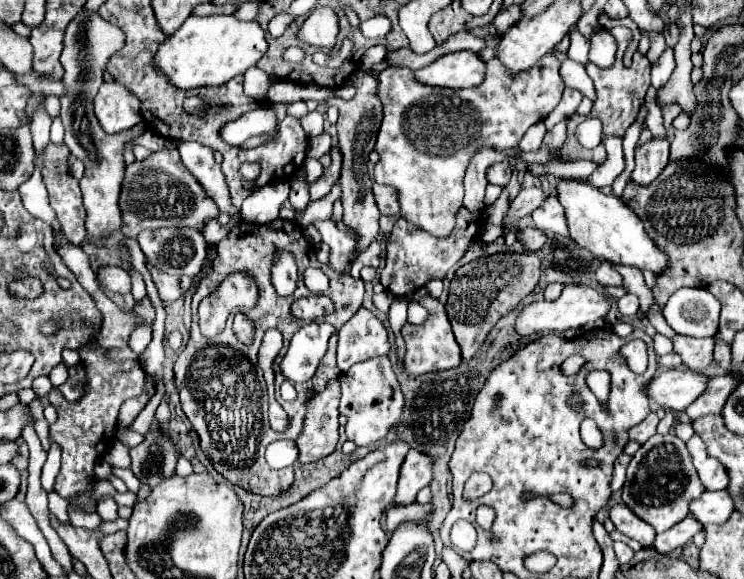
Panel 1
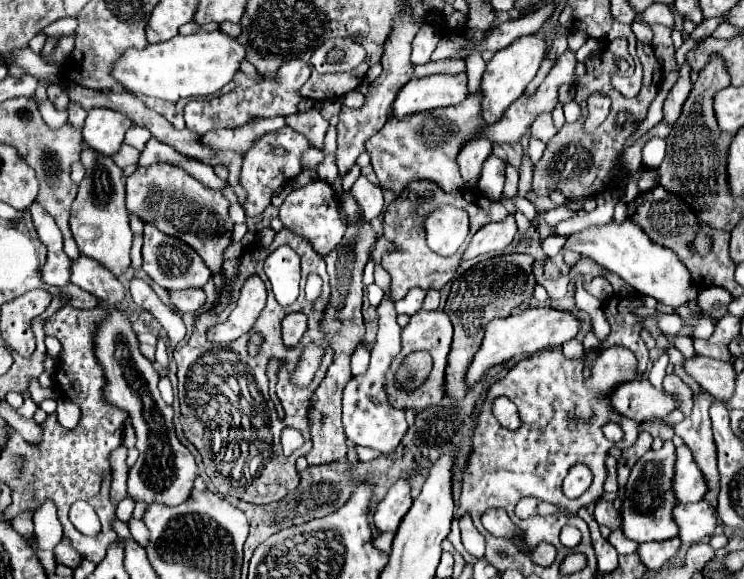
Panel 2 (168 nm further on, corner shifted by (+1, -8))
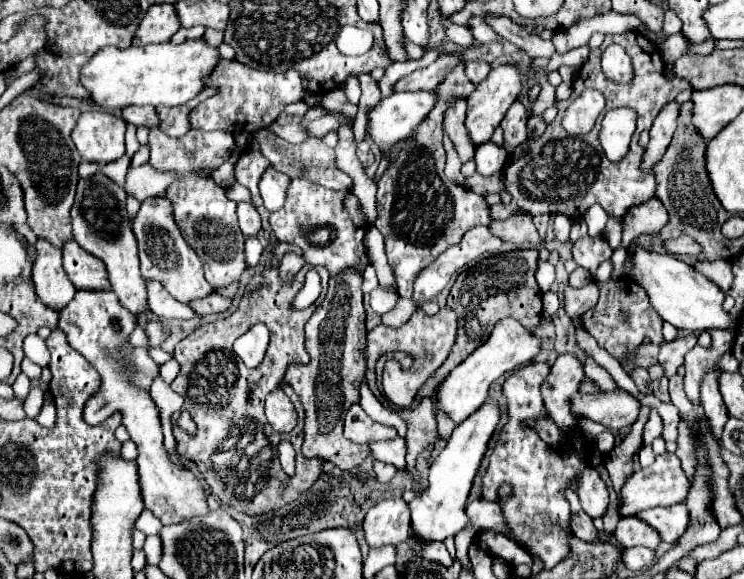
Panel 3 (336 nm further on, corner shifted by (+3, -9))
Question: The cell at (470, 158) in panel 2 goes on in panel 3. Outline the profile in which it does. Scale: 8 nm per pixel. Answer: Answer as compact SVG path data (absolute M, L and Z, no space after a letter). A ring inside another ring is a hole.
M452 98L448 110L444 112L444 132L456 144L456 150L458 150L462 162L470 160L472 152L476 150L474 144L468 144L468 132L464 128L464 116L466 116L466 98Z

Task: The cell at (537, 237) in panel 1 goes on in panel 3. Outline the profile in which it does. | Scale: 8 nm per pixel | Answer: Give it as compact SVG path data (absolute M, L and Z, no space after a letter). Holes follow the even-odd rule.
M539 263L535 277L540 290L545 293L550 290L555 281L555 267L550 263Z

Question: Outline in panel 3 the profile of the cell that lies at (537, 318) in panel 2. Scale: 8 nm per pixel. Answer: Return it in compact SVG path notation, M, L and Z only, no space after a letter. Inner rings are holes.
M504 318L496 324L490 338L478 346L462 364L458 364L436 388L436 404L438 410L452 418L456 424L468 418L468 414L476 412L476 408L486 400L488 388L494 380L504 376L506 372L518 370L528 364L540 352L540 340L528 332L518 320Z

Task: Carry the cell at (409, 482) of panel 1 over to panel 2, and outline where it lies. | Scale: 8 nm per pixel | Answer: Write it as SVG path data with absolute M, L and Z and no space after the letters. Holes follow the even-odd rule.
M398 479L390 487L386 497L378 503L376 513L374 513L374 525L380 531L396 531L402 517L408 513L410 505L412 505L410 483L408 479Z

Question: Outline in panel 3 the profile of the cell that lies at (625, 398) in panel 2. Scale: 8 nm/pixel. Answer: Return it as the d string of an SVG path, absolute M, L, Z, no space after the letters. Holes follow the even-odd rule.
M620 388L614 390L612 394L576 392L570 396L570 412L576 420L586 418L604 424L612 430L620 430L636 420L640 412L640 402Z

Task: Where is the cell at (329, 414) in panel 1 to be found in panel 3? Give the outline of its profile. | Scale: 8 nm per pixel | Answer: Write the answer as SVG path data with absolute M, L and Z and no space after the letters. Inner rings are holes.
M352 270L352 272L344 272L336 278L330 278L330 286L328 286L328 294L326 294L324 302L316 308L316 312L312 314L312 318L306 324L310 364L306 364L306 366L296 364L304 372L302 378L294 378L294 374L290 376L288 372L284 376L284 382L288 382L294 388L294 392L300 396L300 402L306 410L302 454L306 458L322 458L326 462L332 462L340 470L352 470L352 468L360 466L366 456L370 456L368 444L354 444L354 442L346 440L342 434L344 412L348 412L348 408L360 400L360 384L366 374L366 354L364 354L366 324L364 324L364 320L366 320L366 312L364 312L364 304L362 304L362 276L356 270ZM316 368L320 368L324 372L324 378L316 378Z

